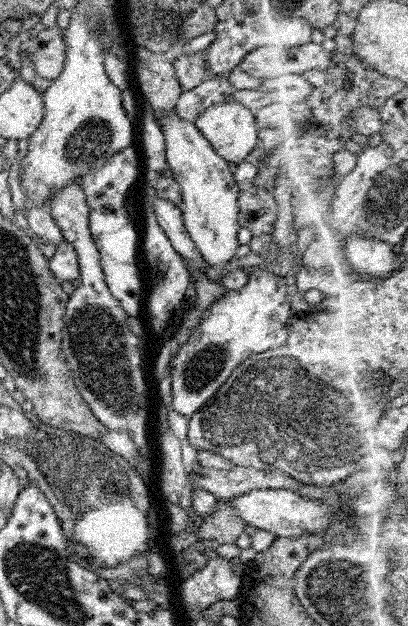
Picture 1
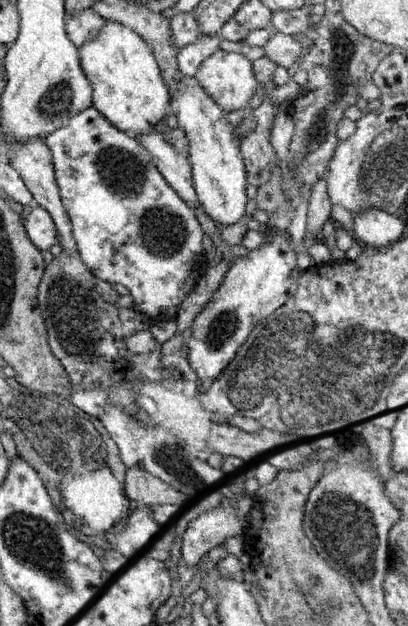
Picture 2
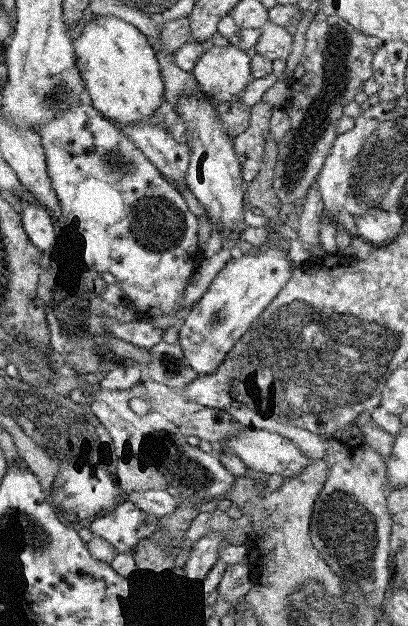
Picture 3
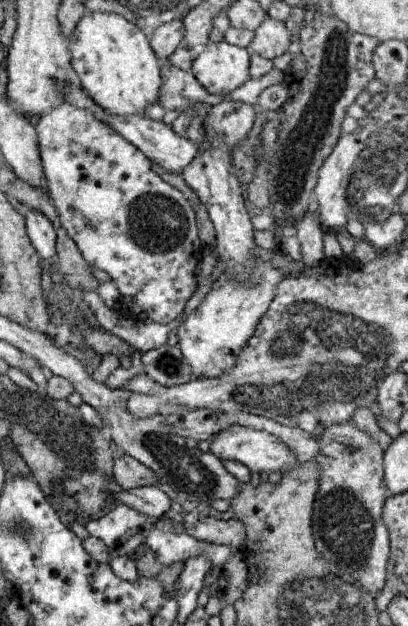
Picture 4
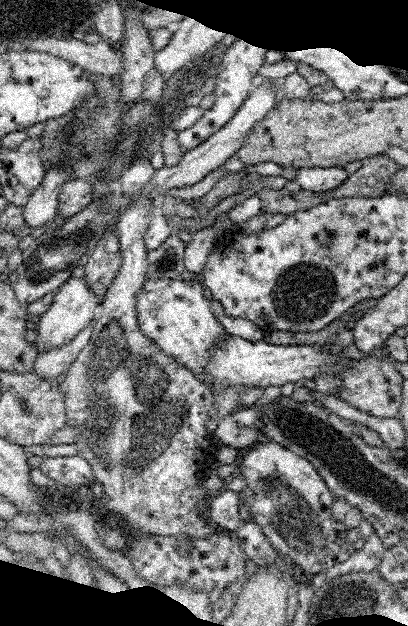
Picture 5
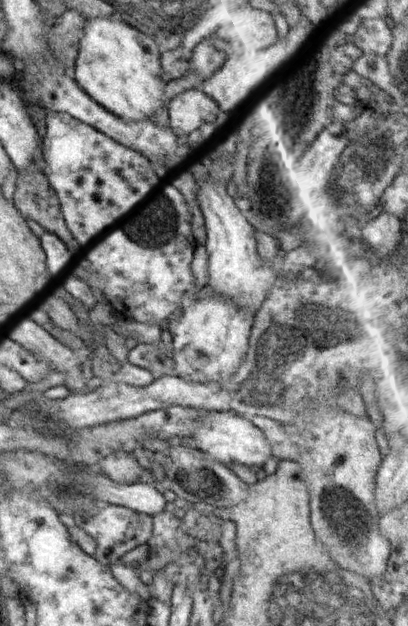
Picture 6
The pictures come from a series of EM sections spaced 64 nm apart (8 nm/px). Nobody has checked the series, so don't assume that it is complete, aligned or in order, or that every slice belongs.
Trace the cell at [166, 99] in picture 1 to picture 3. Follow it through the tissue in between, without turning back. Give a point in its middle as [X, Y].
[177, 83]

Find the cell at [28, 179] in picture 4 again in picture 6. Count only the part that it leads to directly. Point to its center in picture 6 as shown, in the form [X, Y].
[8, 120]

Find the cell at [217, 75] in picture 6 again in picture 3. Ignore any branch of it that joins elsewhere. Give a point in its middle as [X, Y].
[223, 72]

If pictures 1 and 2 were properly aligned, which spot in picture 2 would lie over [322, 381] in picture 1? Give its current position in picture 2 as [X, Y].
[332, 334]

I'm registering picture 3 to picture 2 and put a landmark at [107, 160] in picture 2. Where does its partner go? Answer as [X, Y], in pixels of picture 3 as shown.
[104, 155]

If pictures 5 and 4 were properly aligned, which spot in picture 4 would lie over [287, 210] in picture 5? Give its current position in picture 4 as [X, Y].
[82, 262]

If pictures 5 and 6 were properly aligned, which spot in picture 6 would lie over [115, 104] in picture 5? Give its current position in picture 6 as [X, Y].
[17, 449]

